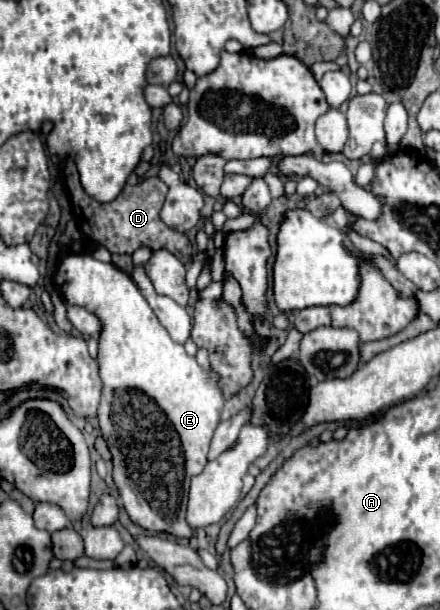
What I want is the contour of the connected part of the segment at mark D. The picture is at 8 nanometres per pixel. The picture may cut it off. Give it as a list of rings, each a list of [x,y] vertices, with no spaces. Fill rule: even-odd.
[[[64,159],[62,175],[64,175],[64,185],[70,193],[74,219],[76,219],[80,231],[86,237],[104,245],[110,253],[132,255],[138,247],[148,247],[152,251],[156,251],[156,249],[178,251],[178,243],[188,241],[184,233],[178,233],[178,231],[170,229],[168,225],[164,225],[164,221],[160,221],[160,209],[162,209],[166,193],[168,193],[168,187],[164,185],[164,181],[160,181],[160,177],[148,177],[134,187],[126,185],[122,189],[122,193],[112,203],[98,203],[84,193],[82,185],[80,185],[80,179],[78,179],[76,165],[74,165],[72,159]]]

